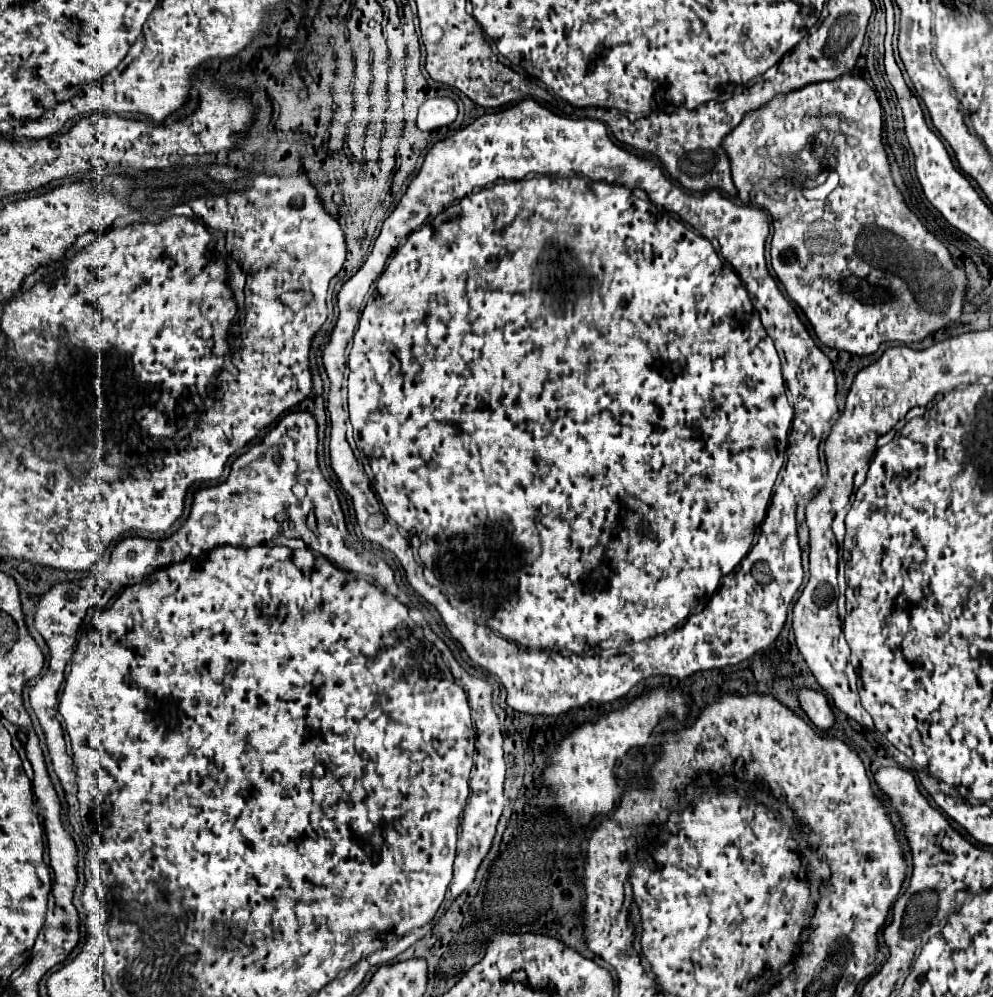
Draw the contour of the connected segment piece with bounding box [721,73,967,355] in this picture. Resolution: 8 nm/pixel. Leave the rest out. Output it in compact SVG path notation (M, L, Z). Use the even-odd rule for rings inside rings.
M845 73L833 81L819 81L785 95L777 95L761 109L745 113L743 121L723 139L721 147L731 161L731 175L738 198L746 205L751 202L769 212L774 229L772 268L787 295L807 315L819 341L827 347L855 355L871 355L881 343L917 343L947 327L951 321L957 321L967 293L967 275L953 263L949 249L925 229L915 213L911 213L897 189L891 177L885 145L881 141L882 108L875 91L860 76ZM827 147L831 155L837 155L835 169L840 178L839 186L827 199L807 200L798 186L826 168L827 159L824 157ZM851 277L871 285L871 289L883 291L877 293L875 299L861 299L859 291L853 293L843 289L843 281Z

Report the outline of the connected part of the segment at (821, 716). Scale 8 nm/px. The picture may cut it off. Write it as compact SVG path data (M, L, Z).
M801 689L799 691L799 701L807 717L813 721L813 725L821 731L829 731L835 723L835 715L825 699L823 693L811 691L811 689Z

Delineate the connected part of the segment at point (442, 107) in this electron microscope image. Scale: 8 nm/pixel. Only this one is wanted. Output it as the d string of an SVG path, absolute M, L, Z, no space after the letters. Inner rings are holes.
M435 97L427 99L419 107L417 115L417 127L421 131L433 131L443 125L451 125L457 117L457 103L449 97Z

